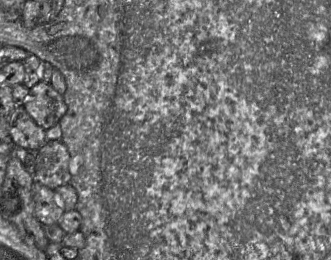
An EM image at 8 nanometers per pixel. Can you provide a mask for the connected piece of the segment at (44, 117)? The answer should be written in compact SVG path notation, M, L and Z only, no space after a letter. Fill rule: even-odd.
M44 81L30 88L23 106L34 122L44 130L57 125L67 111L63 95Z

